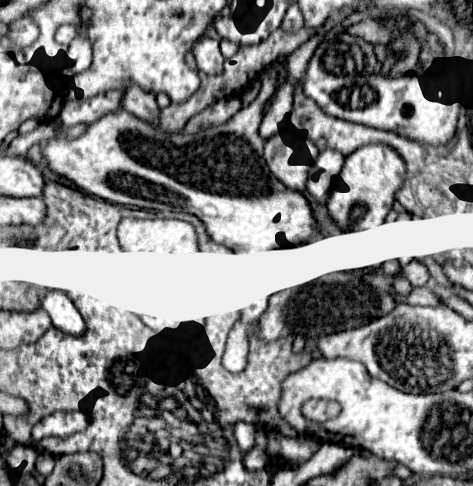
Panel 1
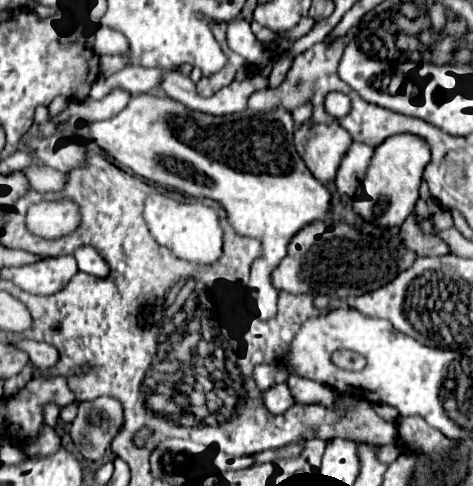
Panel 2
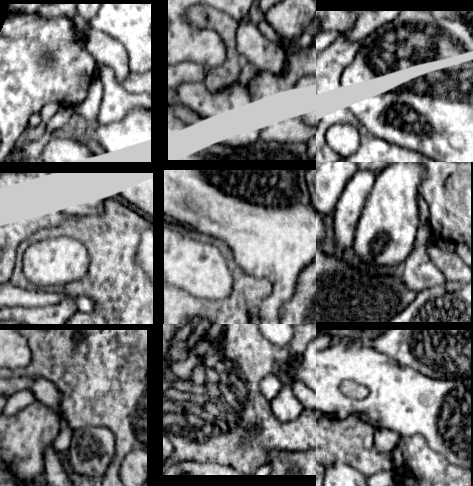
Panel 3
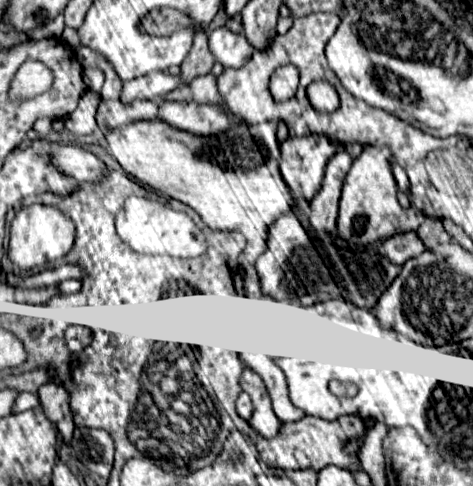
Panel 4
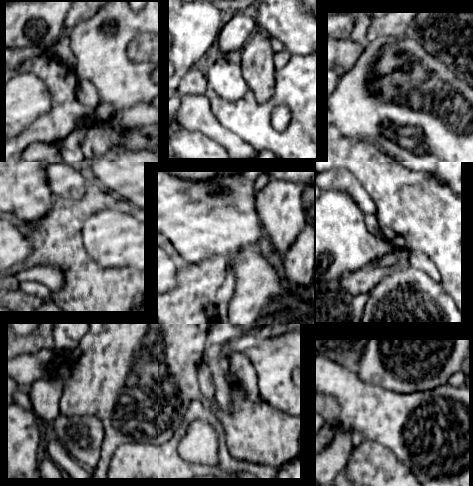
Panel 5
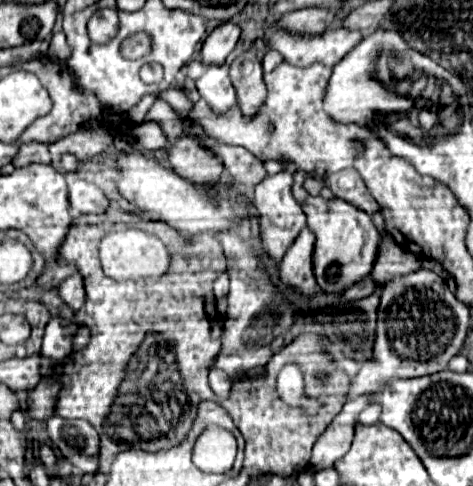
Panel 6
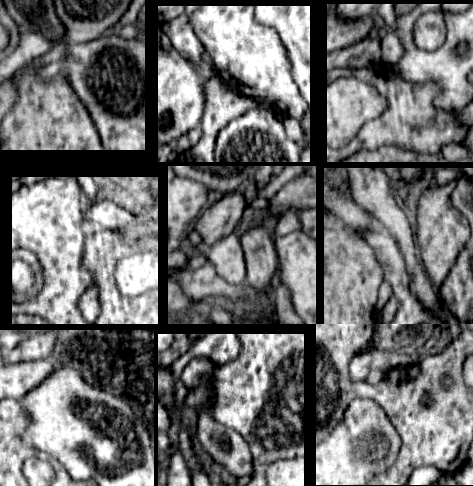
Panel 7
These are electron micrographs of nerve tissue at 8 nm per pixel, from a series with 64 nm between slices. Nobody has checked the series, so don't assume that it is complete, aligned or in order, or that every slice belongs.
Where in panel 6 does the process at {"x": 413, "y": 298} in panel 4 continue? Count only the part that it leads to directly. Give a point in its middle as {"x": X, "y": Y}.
{"x": 420, "y": 325}

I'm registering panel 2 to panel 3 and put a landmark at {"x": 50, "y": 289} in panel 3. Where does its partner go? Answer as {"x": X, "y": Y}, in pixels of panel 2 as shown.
{"x": 48, "y": 249}

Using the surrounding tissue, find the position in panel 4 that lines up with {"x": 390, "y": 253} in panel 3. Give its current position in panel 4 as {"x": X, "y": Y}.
{"x": 375, "y": 225}

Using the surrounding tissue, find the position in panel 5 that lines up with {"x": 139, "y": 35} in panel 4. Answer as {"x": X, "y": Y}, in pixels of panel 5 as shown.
{"x": 134, "y": 60}

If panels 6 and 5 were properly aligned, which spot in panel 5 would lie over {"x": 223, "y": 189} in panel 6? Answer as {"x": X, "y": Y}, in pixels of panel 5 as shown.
{"x": 221, "y": 198}

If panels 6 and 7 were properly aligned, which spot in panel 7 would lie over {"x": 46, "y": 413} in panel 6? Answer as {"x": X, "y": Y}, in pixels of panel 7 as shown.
{"x": 192, "y": 422}

